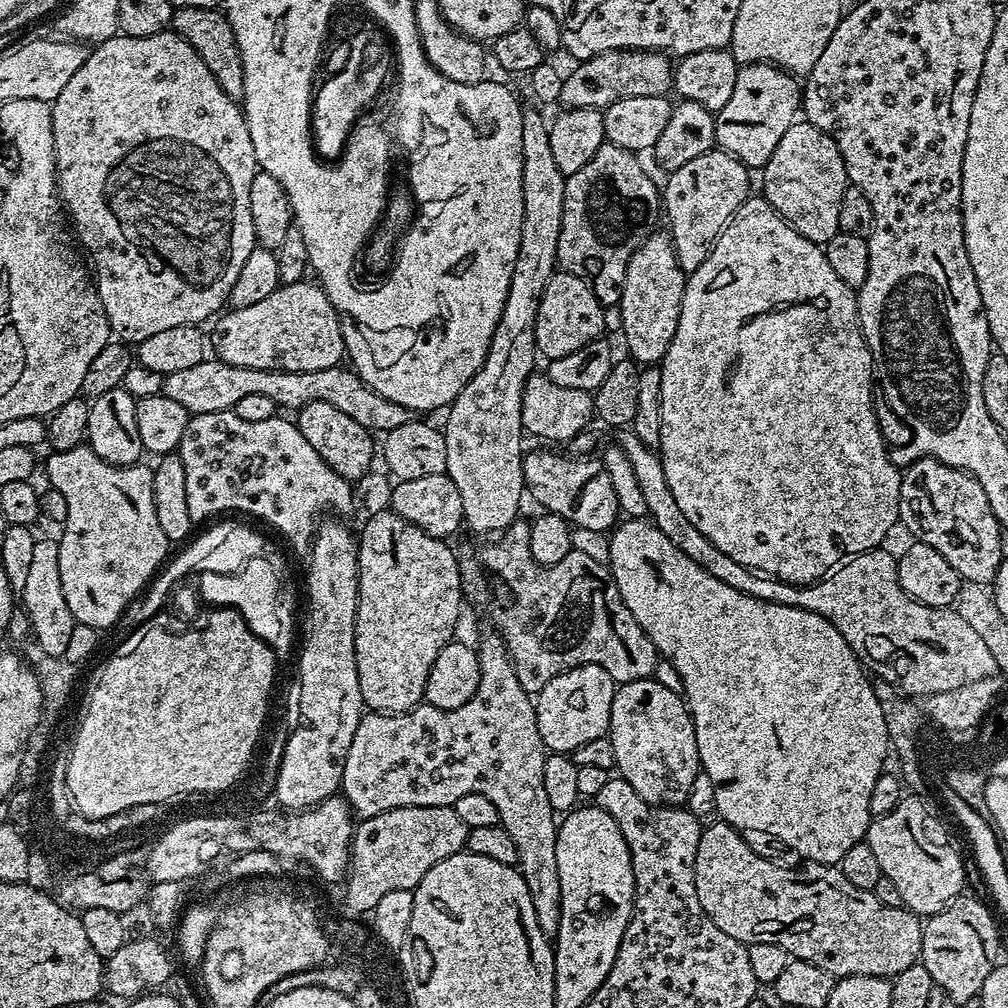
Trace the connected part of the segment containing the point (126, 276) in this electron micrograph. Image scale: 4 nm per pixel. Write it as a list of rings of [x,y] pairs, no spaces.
[[[171,30],[150,34],[146,38],[134,38],[133,36],[117,34],[114,37],[110,37],[108,41],[97,43],[89,51],[86,62],[82,62],[82,67],[72,75],[70,82],[66,82],[66,87],[63,88],[62,94],[58,94],[58,98],[51,101],[51,105],[54,154],[56,155],[56,186],[71,227],[74,229],[75,239],[78,241],[79,247],[86,253],[86,256],[86,251],[88,251],[89,257],[87,256],[87,259],[90,261],[90,268],[94,273],[94,283],[98,290],[98,298],[102,298],[102,310],[108,319],[111,335],[115,339],[117,336],[118,339],[125,340],[126,343],[132,344],[131,346],[139,346],[146,338],[151,338],[153,334],[159,334],[162,330],[170,330],[173,326],[178,326],[179,324],[200,326],[203,325],[203,320],[209,319],[208,321],[211,321],[228,304],[230,290],[234,286],[234,281],[238,279],[238,273],[242,271],[246,258],[250,258],[250,250],[258,247],[256,235],[254,234],[254,222],[250,222],[250,182],[254,182],[254,174],[258,171],[258,165],[256,155],[254,154],[254,142],[250,142],[250,130],[244,121],[243,107],[237,101],[231,100],[226,94],[226,90],[222,90],[222,86],[218,86],[218,80],[214,78],[214,74],[210,74],[210,69],[206,67],[206,62],[202,62],[202,58],[198,58],[198,50],[194,50],[194,46],[190,46],[190,42],[186,42]]]

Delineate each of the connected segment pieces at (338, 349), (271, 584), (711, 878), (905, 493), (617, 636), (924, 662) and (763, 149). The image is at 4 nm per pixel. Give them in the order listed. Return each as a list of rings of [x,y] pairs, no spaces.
[[[303,279],[293,284],[281,284],[280,287],[274,290],[274,294],[269,294],[266,298],[262,298],[262,302],[254,302],[254,306],[242,306],[241,308],[221,311],[211,325],[211,327],[213,326],[212,336],[210,332],[210,348],[211,351],[212,348],[216,351],[213,352],[215,359],[221,360],[223,364],[229,364],[230,366],[246,366],[250,370],[294,370],[295,372],[305,372],[306,370],[330,370],[337,367],[346,356],[344,339],[342,338],[342,330],[340,329],[340,316],[334,310],[330,298],[326,298],[324,289],[320,287],[319,283],[308,283],[307,279]]]
[[[264,559],[250,560],[234,573],[206,572],[201,575],[198,582],[199,597],[215,607],[235,608],[242,614],[244,621],[256,636],[266,640],[273,652],[283,654],[292,642],[292,634],[290,631],[284,630],[278,614],[280,582],[277,574],[279,574],[277,569]]]
[[[723,822],[715,823],[710,825],[709,828],[707,825],[700,833],[698,858],[694,858],[694,886],[698,890],[698,902],[702,902],[702,910],[706,910],[710,922],[714,922],[714,926],[718,926],[718,930],[730,934],[730,938],[734,938],[746,945],[754,942],[774,942],[778,946],[782,946],[782,950],[786,950],[789,957],[810,962],[822,970],[826,970],[833,978],[843,978],[845,976],[882,976],[891,978],[902,974],[902,970],[906,970],[906,966],[914,966],[918,963],[920,951],[922,950],[924,926],[921,917],[917,916],[916,913],[908,911],[905,907],[895,908],[878,902],[875,891],[867,892],[858,886],[854,886],[854,882],[850,882],[850,878],[846,878],[846,874],[842,874],[839,867],[808,862],[803,865],[805,868],[783,868],[782,865],[775,864],[774,861],[767,860],[764,856],[759,856],[744,841],[747,839],[742,835],[739,828],[732,828]]]
[[[929,456],[903,469],[899,523],[905,524],[919,543],[934,546],[934,550],[958,570],[961,581],[991,585],[1000,563],[1006,559],[1000,523],[994,510],[990,510],[990,498],[986,498],[986,490],[982,490],[978,478]]]
[[[518,518],[489,544],[472,544],[459,553],[460,588],[467,603],[477,604],[484,616],[493,624],[495,635],[504,640],[512,659],[518,682],[530,694],[535,694],[558,674],[571,668],[593,664],[602,666],[617,685],[635,680],[649,679],[655,673],[658,653],[654,642],[638,626],[634,614],[626,610],[626,602],[618,594],[618,586],[612,580],[611,571],[605,565],[594,562],[590,554],[573,551],[562,562],[540,564],[530,554],[530,523]]]
[[[631,430],[625,431],[621,436],[624,437],[618,440],[618,445],[634,466],[638,484],[648,503],[648,516],[656,527],[662,530],[662,534],[666,534],[666,538],[670,538],[670,542],[674,542],[674,546],[678,546],[682,554],[686,554],[686,558],[698,562],[698,566],[702,566],[706,574],[714,574],[718,582],[726,582],[726,586],[734,586],[734,590],[742,594],[750,594],[754,598],[762,598],[775,604],[798,606],[802,610],[810,610],[826,618],[838,630],[838,634],[846,638],[846,642],[861,662],[873,673],[876,671],[875,675],[879,679],[895,684],[907,697],[911,697],[913,692],[932,692],[932,688],[952,688],[952,684],[960,684],[960,680],[976,680],[976,676],[992,672],[994,654],[990,654],[989,648],[984,648],[986,642],[982,642],[981,636],[952,608],[926,606],[908,596],[898,582],[897,557],[891,556],[883,547],[845,559],[835,571],[812,584],[787,584],[784,580],[766,576],[763,572],[753,572],[752,569],[742,566],[742,562],[734,562],[730,554],[722,554],[722,550],[718,550],[718,546],[714,546],[714,542],[710,542],[710,538],[706,538],[702,530],[698,530],[698,526],[694,526],[690,518],[682,514],[674,493],[670,491],[670,485],[666,483],[666,474],[662,470],[657,449],[645,446]]]
[[[769,63],[737,67],[734,91],[726,106],[715,113],[716,147],[738,158],[749,170],[763,169],[770,154],[778,150],[782,134],[797,123],[801,108],[802,84],[792,73]]]

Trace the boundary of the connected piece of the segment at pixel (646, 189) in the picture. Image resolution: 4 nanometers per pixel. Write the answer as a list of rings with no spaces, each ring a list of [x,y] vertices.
[[[605,142],[598,154],[594,154],[594,158],[590,158],[590,162],[578,170],[578,174],[569,176],[564,181],[562,234],[558,234],[556,262],[563,271],[582,278],[582,282],[591,286],[594,298],[598,298],[598,302],[605,306],[619,305],[626,266],[630,266],[630,258],[643,244],[645,236],[652,235],[657,227],[656,219],[659,221],[662,216],[661,189],[648,177],[640,160],[637,153]]]

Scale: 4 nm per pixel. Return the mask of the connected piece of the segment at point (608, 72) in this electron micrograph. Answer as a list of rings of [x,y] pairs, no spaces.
[[[624,48],[621,52],[598,54],[589,60],[581,60],[575,65],[576,69],[565,75],[562,82],[562,94],[559,103],[564,108],[609,108],[622,98],[650,98],[651,96],[668,96],[674,84],[674,64],[665,53],[641,52]]]

